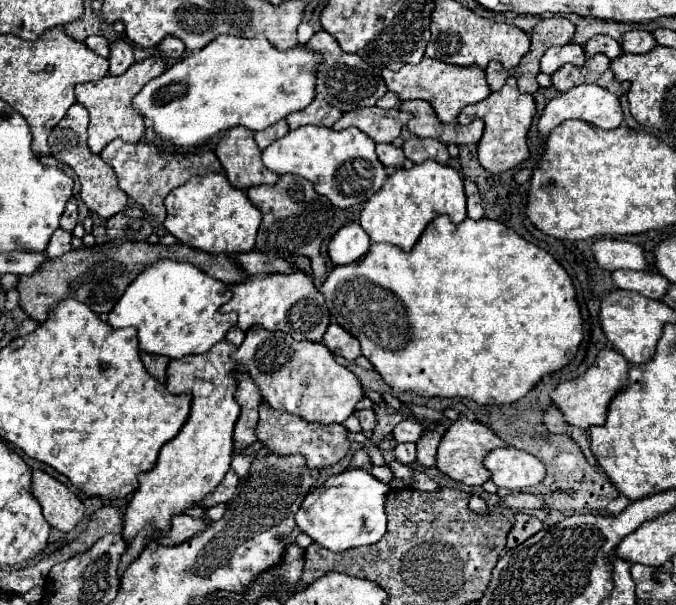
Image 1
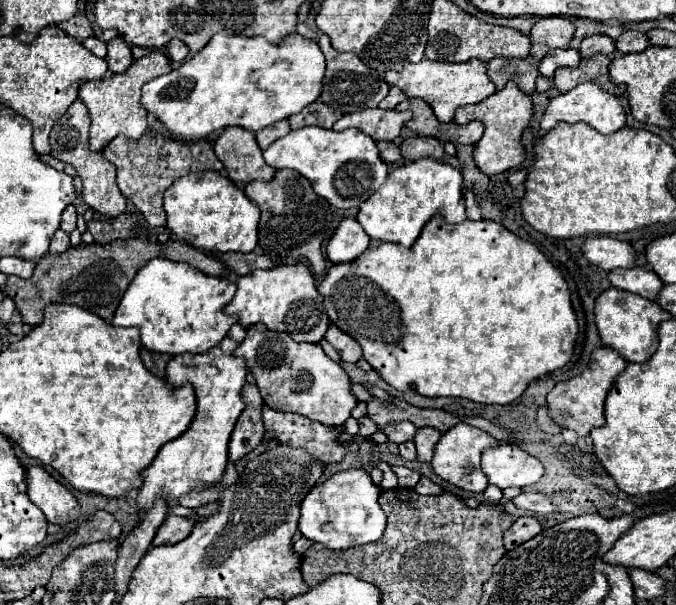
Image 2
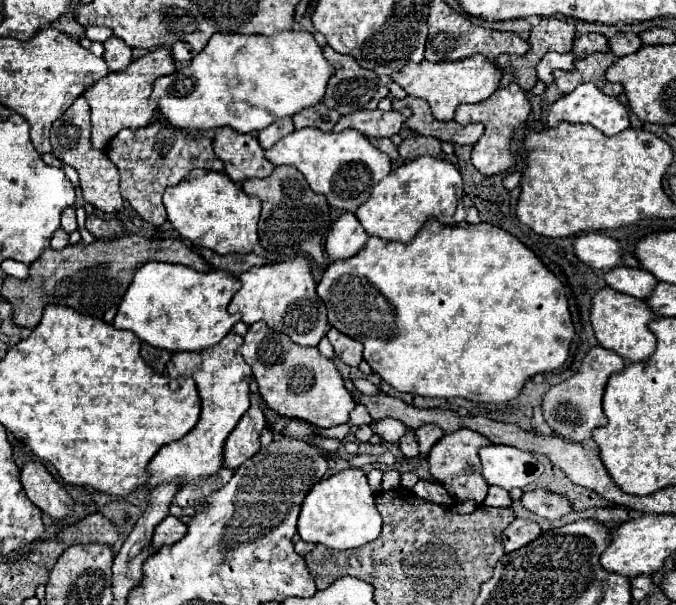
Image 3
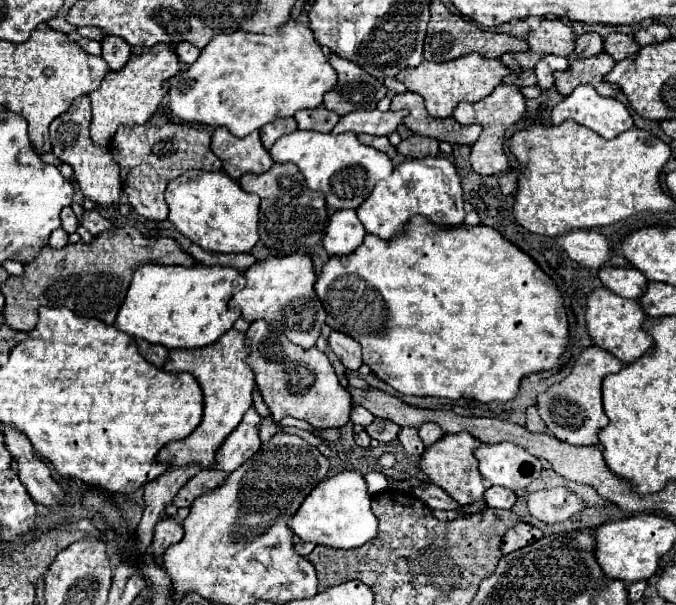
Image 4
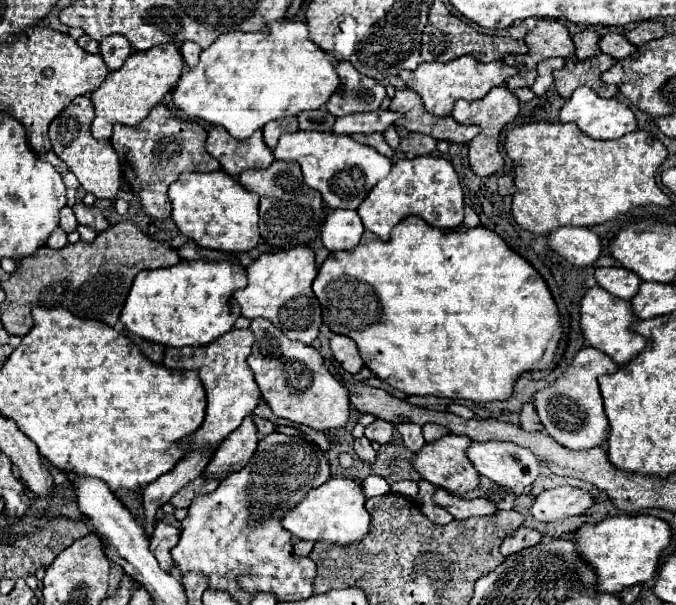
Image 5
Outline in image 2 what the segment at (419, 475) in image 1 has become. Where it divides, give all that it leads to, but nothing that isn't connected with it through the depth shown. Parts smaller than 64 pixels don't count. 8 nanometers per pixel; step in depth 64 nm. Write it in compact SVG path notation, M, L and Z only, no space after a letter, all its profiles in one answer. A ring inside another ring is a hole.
M422 476L420 480L418 480L418 484L416 484L416 488L414 488L418 494L440 494L442 492L442 488L438 486L438 484L434 484L430 478L426 478L426 476Z

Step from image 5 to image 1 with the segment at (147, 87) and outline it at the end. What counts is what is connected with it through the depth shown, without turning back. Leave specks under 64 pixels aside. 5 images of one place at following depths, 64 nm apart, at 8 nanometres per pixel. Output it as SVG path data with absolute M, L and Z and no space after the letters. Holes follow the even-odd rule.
M154 56L154 58L148 58L144 62L136 62L132 64L122 76L104 76L102 80L98 82L86 82L86 84L78 84L74 88L74 94L76 94L76 100L90 112L90 124L88 124L88 146L94 154L100 154L102 148L120 138L124 142L130 142L130 144L136 144L142 134L144 134L144 120L142 116L132 110L132 98L140 92L140 88L156 78L158 74L162 74L166 70L166 64L160 56Z

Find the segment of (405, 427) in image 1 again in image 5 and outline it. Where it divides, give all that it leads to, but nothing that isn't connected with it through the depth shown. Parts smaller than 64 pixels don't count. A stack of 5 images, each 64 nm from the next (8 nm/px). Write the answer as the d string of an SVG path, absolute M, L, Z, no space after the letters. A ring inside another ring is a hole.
M374 420L370 426L366 426L366 438L368 440L376 440L378 444L388 444L392 440L392 432L394 432L394 424L392 422L384 422L384 420Z

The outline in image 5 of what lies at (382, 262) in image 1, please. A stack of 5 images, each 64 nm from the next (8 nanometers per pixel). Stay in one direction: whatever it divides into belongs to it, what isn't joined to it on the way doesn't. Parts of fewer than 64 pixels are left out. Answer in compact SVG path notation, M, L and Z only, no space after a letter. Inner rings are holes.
M408 216L402 220L390 234L390 240L380 240L376 234L366 232L362 242L350 252L332 252L328 260L320 266L318 276L314 280L314 294L322 306L322 320L334 334L344 334L358 344L360 356L364 364L376 374L380 380L386 380L392 388L404 394L416 396L444 396L444 398L466 398L474 402L492 402L492 400L508 400L514 392L516 378L530 370L546 370L554 354L558 350L562 338L562 318L558 304L544 282L544 278L534 270L534 266L524 260L518 252L514 252L496 232L476 226L476 228L454 228L454 230L438 230L426 224L420 216Z

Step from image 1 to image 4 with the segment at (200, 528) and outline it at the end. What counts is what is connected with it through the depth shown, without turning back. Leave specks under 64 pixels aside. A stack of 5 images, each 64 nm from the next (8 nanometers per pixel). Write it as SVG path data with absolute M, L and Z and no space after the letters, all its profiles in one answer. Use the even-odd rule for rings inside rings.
M162 518L154 528L154 540L152 540L152 552L156 560L160 560L164 550L176 544L182 536L184 536L184 530L178 522L174 522L172 518Z

